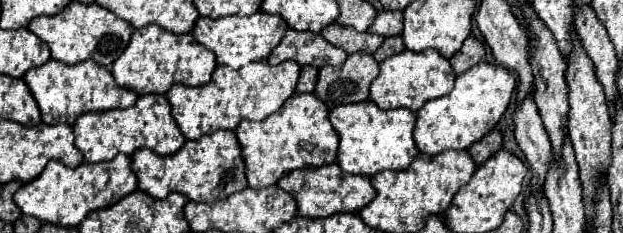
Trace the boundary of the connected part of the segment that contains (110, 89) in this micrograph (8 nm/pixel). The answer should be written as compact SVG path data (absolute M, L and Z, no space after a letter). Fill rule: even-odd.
M50 59L48 63L30 69L24 75L24 81L30 87L34 99L38 101L42 121L48 125L56 125L56 123L72 125L76 121L76 115L80 113L108 111L116 107L124 109L124 107L132 107L138 99L136 91L118 87L112 73L94 61L80 61L76 65L66 65Z

